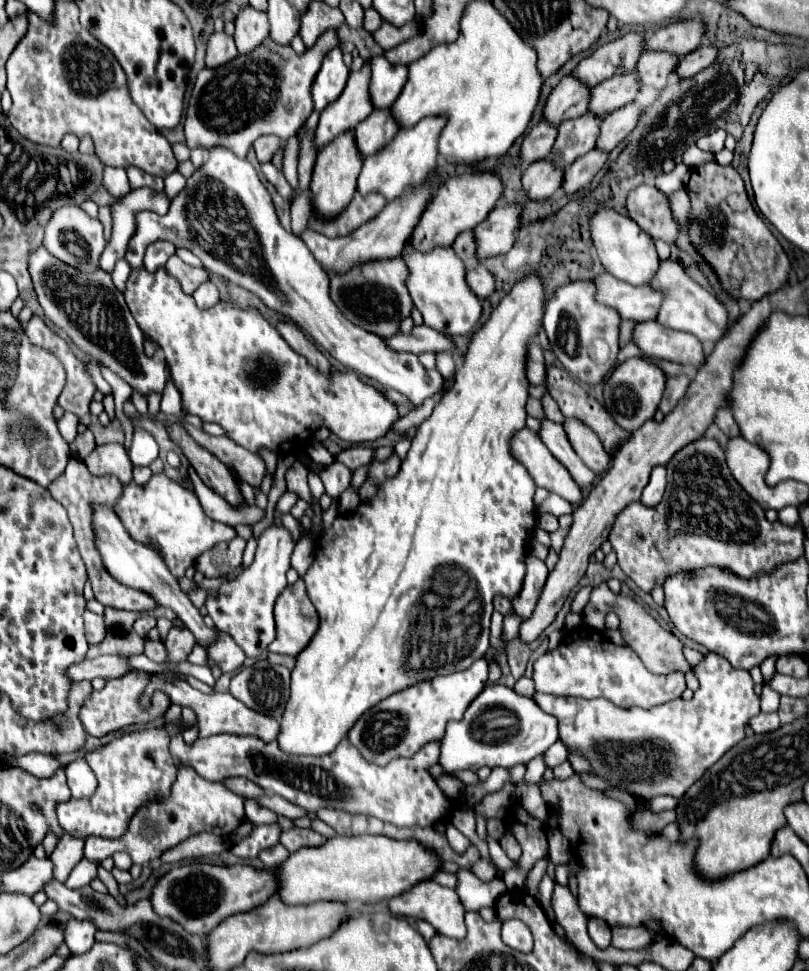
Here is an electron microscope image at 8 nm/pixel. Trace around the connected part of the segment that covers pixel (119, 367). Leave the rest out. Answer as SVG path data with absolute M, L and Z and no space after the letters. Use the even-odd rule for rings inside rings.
M40 248L30 258L30 274L46 316L56 326L60 326L80 350L84 350L96 362L108 366L142 394L164 390L164 384L170 376L166 360L162 352L156 352L152 358L144 354L144 336L140 332L140 326L126 308L126 302L112 284L108 272L98 268L94 274L84 274L56 260L46 248ZM106 292L110 292L112 298L106 296Z

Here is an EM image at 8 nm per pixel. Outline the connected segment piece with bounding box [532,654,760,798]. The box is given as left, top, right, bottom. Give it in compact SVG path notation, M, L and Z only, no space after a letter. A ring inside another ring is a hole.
M706 654L694 668L700 688L690 702L682 698L658 708L618 708L604 698L582 700L534 692L532 700L558 718L560 740L568 748L580 750L592 764L596 776L634 792L638 798L670 794L682 798L684 792L734 744L744 740L748 720L760 714L760 698L754 694L750 672L736 670L718 654Z

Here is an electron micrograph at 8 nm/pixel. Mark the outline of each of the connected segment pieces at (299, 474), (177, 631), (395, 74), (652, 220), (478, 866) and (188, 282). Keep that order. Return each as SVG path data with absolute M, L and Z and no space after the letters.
M294 462L294 466L286 472L288 490L306 502L314 502L310 488L308 488L308 482L306 482L306 476L308 476L308 468L302 462Z
M172 626L166 638L166 650L168 650L168 660L172 662L182 662L188 658L192 646L196 644L192 632L188 632L188 628L184 626Z
M384 56L372 58L370 92L374 108L390 108L402 92L404 80L408 80L408 66L390 64Z
M638 186L626 198L628 216L652 238L660 238L668 244L676 240L678 228L672 218L668 196L654 186Z
M478 860L472 868L470 868L480 880L484 880L484 882L490 882L490 880L494 880L494 876L496 876L496 868L490 864L490 862L486 862L486 860Z
M172 256L166 262L166 272L180 282L180 286L184 288L186 294L192 294L202 282L208 280L208 272L204 268L192 268L192 266L184 264L178 256Z

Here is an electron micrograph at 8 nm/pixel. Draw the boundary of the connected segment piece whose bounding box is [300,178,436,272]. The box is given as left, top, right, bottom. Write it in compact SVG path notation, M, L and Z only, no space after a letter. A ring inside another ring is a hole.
M430 178L422 186L408 188L408 196L404 196L404 200L388 202L378 216L374 216L368 224L362 224L356 232L352 232L344 238L326 238L318 232L304 230L300 234L300 240L310 248L310 252L324 266L324 270L334 270L334 272L348 272L352 266L366 264L370 260L396 258L396 256L400 256L400 250L402 250L406 238L412 234L412 228L416 228L420 216L424 214L424 208L428 206L428 200L434 196L434 192L436 192L436 184Z

